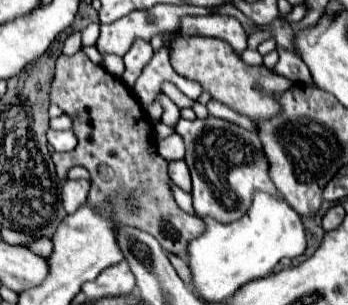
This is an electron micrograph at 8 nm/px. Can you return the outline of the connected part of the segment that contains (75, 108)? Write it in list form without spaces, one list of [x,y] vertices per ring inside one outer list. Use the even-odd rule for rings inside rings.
[[[80,50],[74,56],[60,56],[56,60],[54,80],[50,84],[50,102],[60,106],[64,114],[72,116],[72,130],[78,136],[78,146],[72,152],[50,154],[58,178],[66,180],[66,170],[72,166],[84,166],[92,176],[92,188],[88,194],[90,204],[102,208],[106,200],[122,200],[122,206],[116,206],[116,216],[122,224],[152,234],[164,252],[188,258],[188,242],[198,238],[206,226],[198,216],[184,212],[172,200],[166,174],[168,164],[162,156],[150,154],[152,124],[148,114],[140,108],[128,88],[124,88],[124,82],[92,64]],[[128,200],[138,204],[136,214],[126,210]]]

